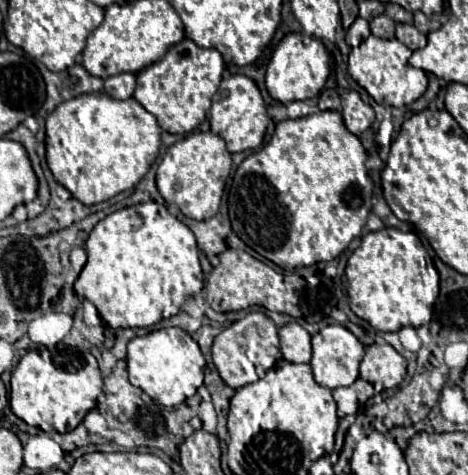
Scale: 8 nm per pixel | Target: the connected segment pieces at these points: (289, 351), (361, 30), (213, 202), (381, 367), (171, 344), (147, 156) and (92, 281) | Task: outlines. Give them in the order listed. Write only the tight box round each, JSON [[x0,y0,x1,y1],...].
[[278,322,312,362],[345,17,371,48],[156,132,232,220],[359,344,406,393],[128,328,206,406],[46,94,160,204],[74,202,204,328]]

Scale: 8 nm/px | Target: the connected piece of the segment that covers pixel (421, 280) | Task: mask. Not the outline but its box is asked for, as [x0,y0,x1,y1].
[346,228,440,332]

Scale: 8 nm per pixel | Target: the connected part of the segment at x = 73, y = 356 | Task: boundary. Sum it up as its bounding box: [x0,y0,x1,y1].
[10,348,102,434]

